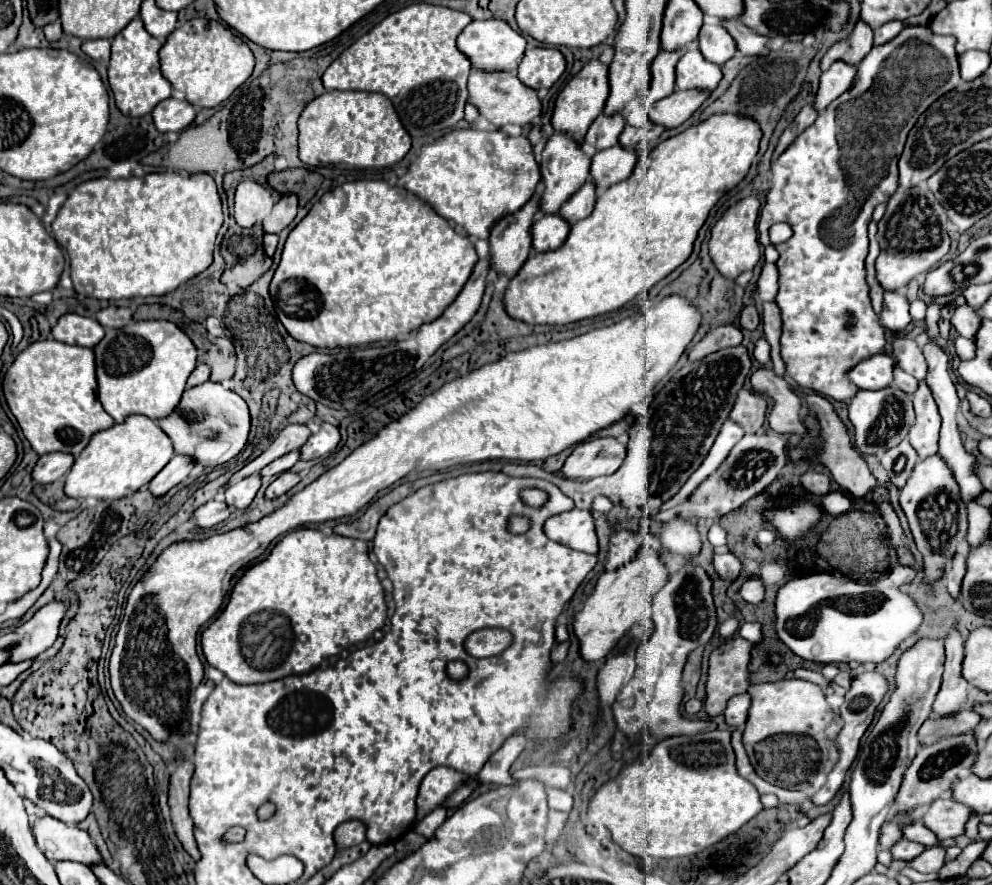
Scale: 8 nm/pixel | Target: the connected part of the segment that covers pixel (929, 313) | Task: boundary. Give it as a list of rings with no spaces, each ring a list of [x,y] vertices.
[[[933,301],[930,305],[928,305],[926,310],[926,326],[928,328],[928,336],[930,338],[934,338],[942,348],[946,346],[946,342],[940,338],[939,329],[938,329],[938,321],[940,319],[940,311],[943,306],[937,304]]]

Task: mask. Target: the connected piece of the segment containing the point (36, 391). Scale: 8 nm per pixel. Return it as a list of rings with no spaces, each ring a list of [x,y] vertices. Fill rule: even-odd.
[[[54,338],[30,344],[8,368],[4,396],[24,436],[40,456],[50,452],[78,456],[96,432],[114,426],[114,418],[110,418],[98,400],[92,348],[70,346]]]

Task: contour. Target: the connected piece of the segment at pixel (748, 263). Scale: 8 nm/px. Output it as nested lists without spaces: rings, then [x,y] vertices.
[[[754,196],[744,198],[736,206],[732,206],[712,228],[712,236],[710,236],[710,242],[708,242],[710,258],[712,258],[714,266],[718,268],[718,272],[728,280],[738,278],[746,270],[754,270],[760,256],[762,256],[760,244],[758,244],[758,234],[756,234],[758,208],[760,208],[760,204]]]

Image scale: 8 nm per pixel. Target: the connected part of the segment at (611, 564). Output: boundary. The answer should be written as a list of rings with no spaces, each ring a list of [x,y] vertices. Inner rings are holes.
[[[628,530],[616,532],[610,538],[610,552],[608,552],[608,560],[606,560],[606,570],[618,570],[620,566],[628,564],[640,550],[640,536]]]

